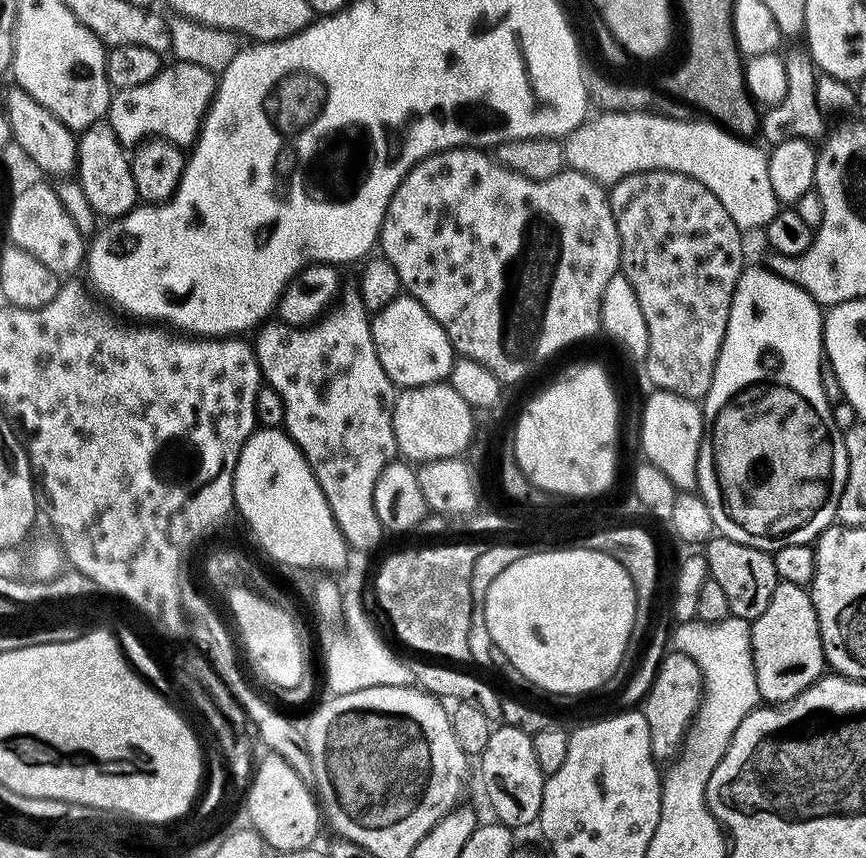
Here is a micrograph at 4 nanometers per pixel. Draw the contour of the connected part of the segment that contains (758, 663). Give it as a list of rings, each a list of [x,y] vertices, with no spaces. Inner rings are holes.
[[[781,580],[776,585],[773,596],[770,597],[770,606],[766,606],[766,611],[757,620],[751,621],[750,627],[752,630],[752,665],[758,682],[760,699],[765,705],[775,706],[790,702],[825,675],[826,661],[818,626],[818,614],[812,605],[812,593],[805,585]]]

